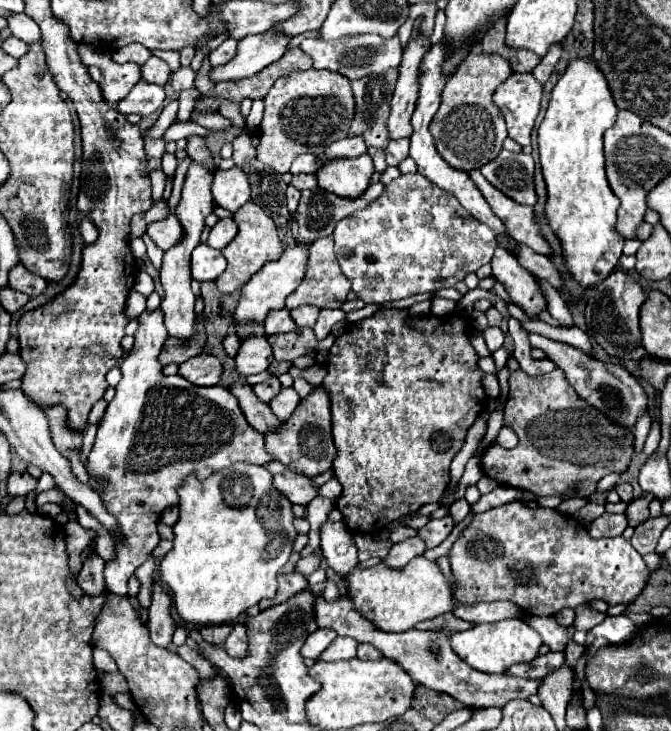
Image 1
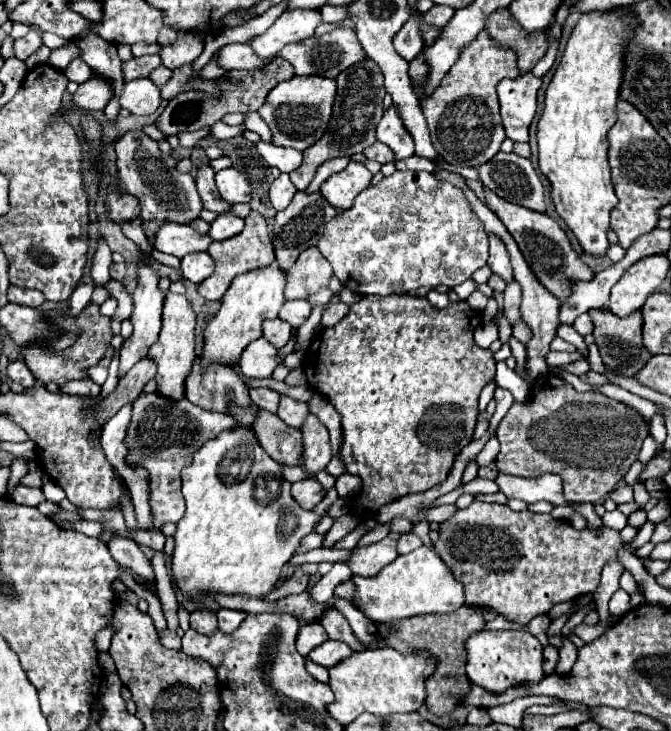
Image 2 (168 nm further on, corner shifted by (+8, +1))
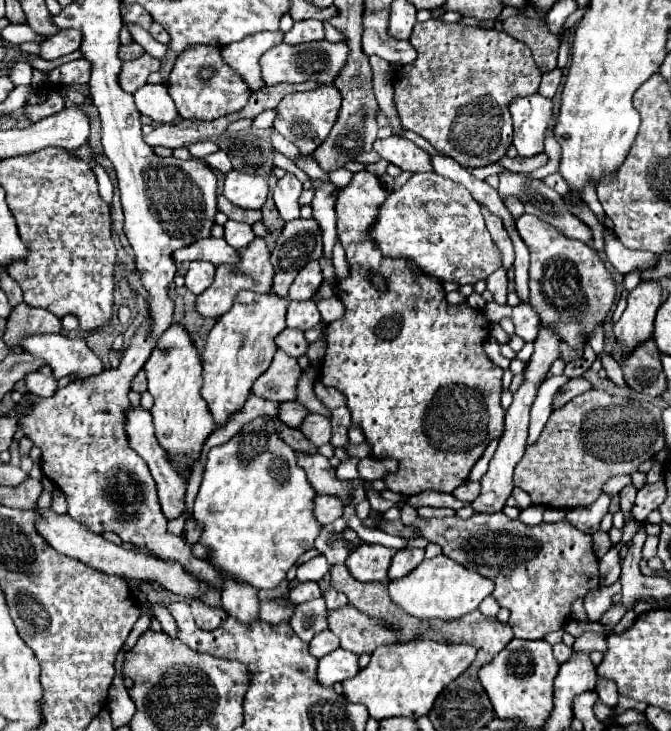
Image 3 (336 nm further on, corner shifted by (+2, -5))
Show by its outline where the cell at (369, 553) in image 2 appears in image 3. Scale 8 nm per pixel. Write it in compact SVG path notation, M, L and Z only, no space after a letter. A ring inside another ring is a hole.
M364 544L350 552L346 566L360 582L388 582L388 568L396 550L382 544Z

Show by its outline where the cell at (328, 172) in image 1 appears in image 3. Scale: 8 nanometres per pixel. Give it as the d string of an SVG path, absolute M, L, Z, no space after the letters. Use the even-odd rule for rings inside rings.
M356 172L350 180L350 186L344 186L338 190L336 196L336 216L338 216L338 238L342 238L342 246L346 250L346 260L350 264L350 276L346 280L338 282L338 296L346 306L346 316L342 320L336 320L332 324L328 324L328 334L326 334L326 356L320 364L320 382L324 386L332 386L338 392L342 392L346 396L346 404L348 410L352 414L352 424L358 424L364 432L364 440L366 444L370 444L370 456L376 460L382 458L392 458L398 462L398 470L396 472L388 472L384 476L384 484L388 490L404 494L404 496L412 496L412 494L420 494L424 490L436 490L436 492L452 492L454 488L458 488L462 482L466 482L472 466L476 464L476 460L482 456L482 452L486 450L488 442L492 438L500 438L502 436L502 428L504 428L504 410L500 406L500 394L502 394L502 370L486 356L484 352L484 340L490 334L490 322L484 316L482 310L470 308L468 304L458 304L458 306L450 306L444 300L444 290L442 284L436 278L426 278L426 274L422 274L412 262L406 260L394 260L394 258L386 258L380 254L380 250L370 242L370 238L366 238L368 228L372 226L372 222L376 220L376 210L378 206L386 200L388 192L384 190L384 186L380 186L380 178L370 174L370 172ZM368 272L376 272L376 274L386 274L384 278L388 280L388 290L386 292L378 292L366 278Z

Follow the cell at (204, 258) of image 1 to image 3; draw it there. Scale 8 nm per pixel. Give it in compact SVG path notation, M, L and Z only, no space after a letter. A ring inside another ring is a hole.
M190 262L190 268L186 272L186 286L194 294L202 294L212 282L214 282L216 266L210 262Z

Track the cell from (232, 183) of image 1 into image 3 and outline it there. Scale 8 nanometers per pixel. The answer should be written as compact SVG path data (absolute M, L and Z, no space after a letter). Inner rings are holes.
M228 172L222 192L234 206L262 208L268 196L268 182L264 176L250 176L244 172Z

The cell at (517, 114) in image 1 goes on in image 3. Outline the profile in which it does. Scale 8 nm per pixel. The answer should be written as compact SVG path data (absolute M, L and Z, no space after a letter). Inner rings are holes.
M540 94L514 98L510 102L514 120L514 140L520 156L534 156L544 152L544 132L552 116L552 100Z

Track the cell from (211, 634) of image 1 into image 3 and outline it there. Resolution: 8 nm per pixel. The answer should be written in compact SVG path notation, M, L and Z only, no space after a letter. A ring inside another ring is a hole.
M192 600L190 606L192 606L192 616L194 616L196 624L202 630L214 630L214 628L218 628L228 618L228 614L224 610L212 610L212 606L208 608L200 600Z

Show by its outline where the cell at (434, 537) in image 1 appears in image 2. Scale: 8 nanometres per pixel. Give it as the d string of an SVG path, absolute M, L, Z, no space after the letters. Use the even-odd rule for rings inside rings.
M404 534L398 538L398 554L408 554L420 546L422 546L422 540L414 534Z

